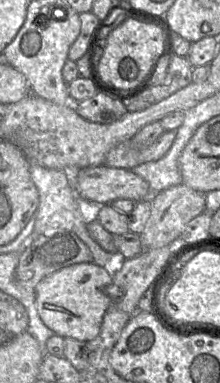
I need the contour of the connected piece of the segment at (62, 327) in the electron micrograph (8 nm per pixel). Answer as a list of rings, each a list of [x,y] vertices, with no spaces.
[[[93,262],[65,267],[45,277],[36,286],[38,314],[55,335],[89,342],[99,335],[105,312],[118,297],[113,294],[112,285],[113,274]]]

